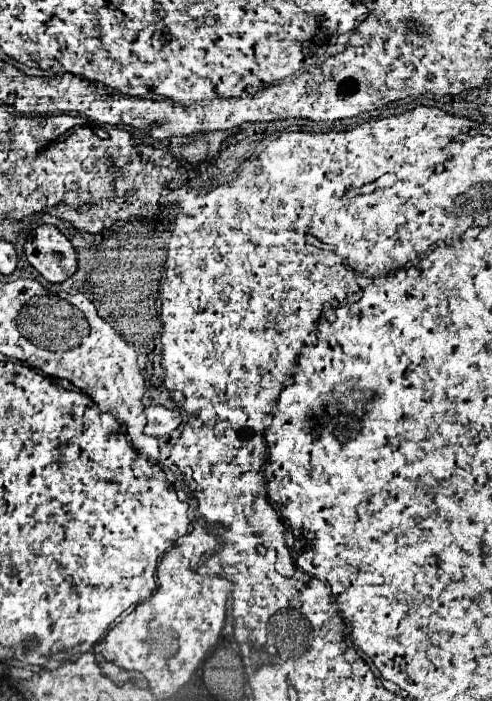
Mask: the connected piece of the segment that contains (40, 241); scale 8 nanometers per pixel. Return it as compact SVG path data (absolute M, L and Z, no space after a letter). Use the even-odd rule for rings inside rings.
M39 226L25 244L29 264L51 284L65 282L77 270L77 252L55 226Z

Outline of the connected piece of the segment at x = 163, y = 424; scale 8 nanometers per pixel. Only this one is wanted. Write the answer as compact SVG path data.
M149 406L145 410L147 416L147 426L145 426L145 434L149 436L169 436L173 430L179 428L181 414L177 410L167 410L163 406Z

